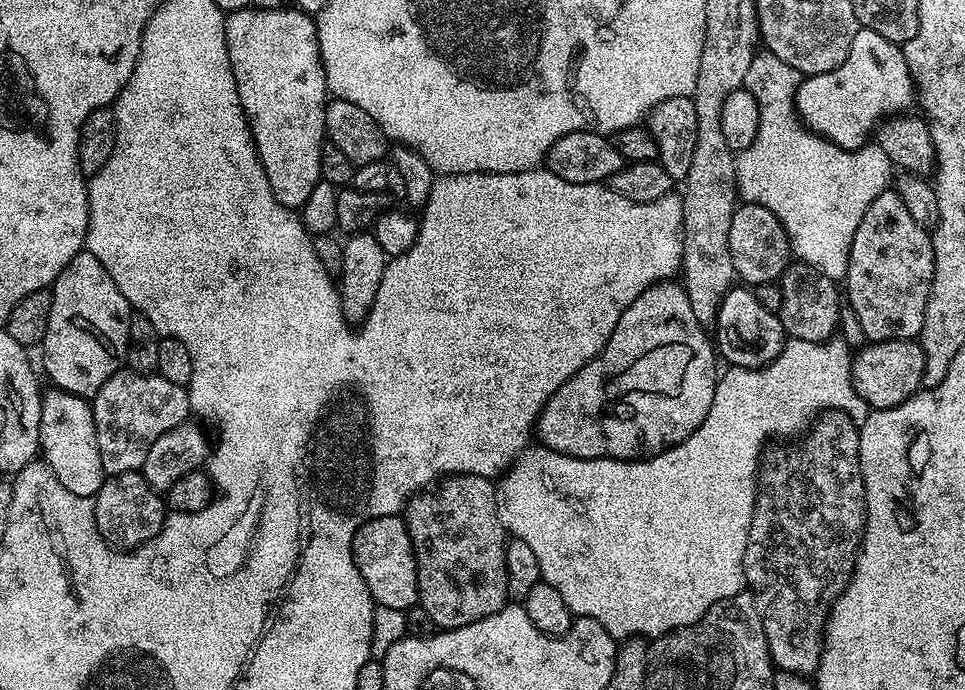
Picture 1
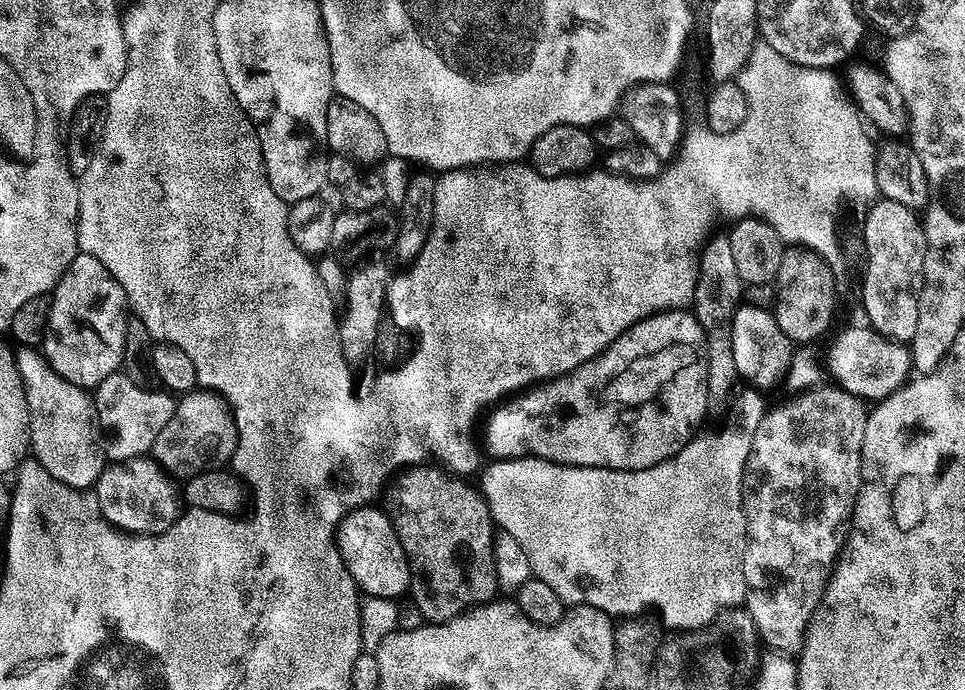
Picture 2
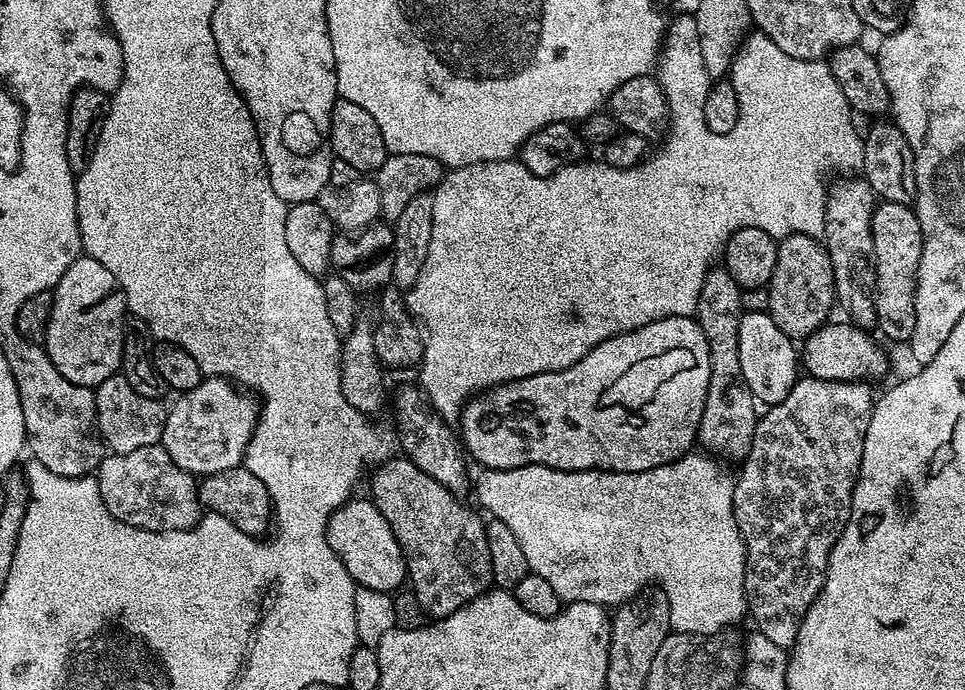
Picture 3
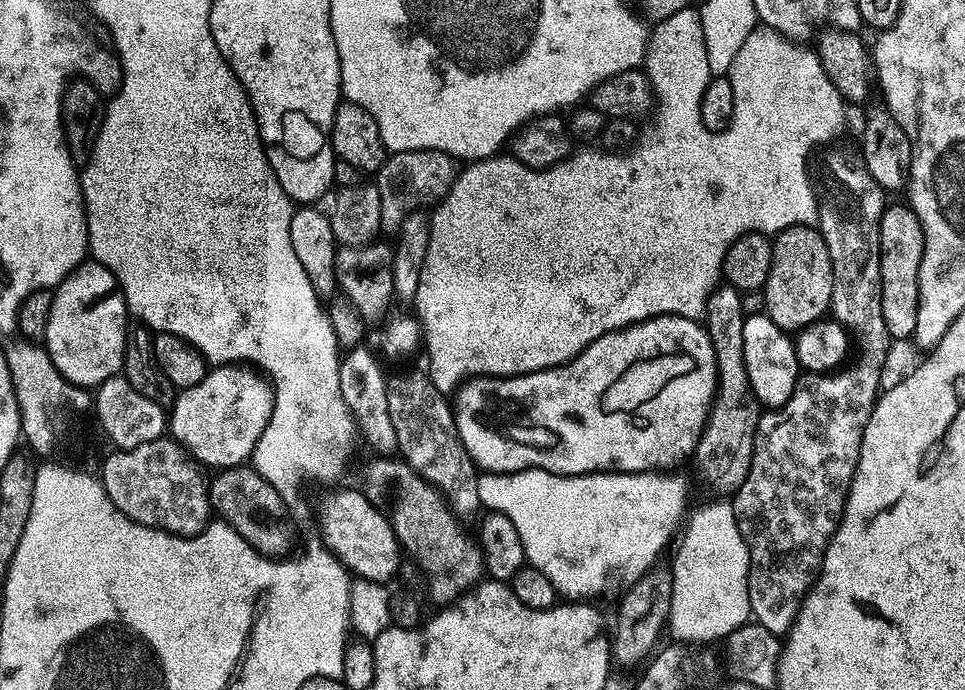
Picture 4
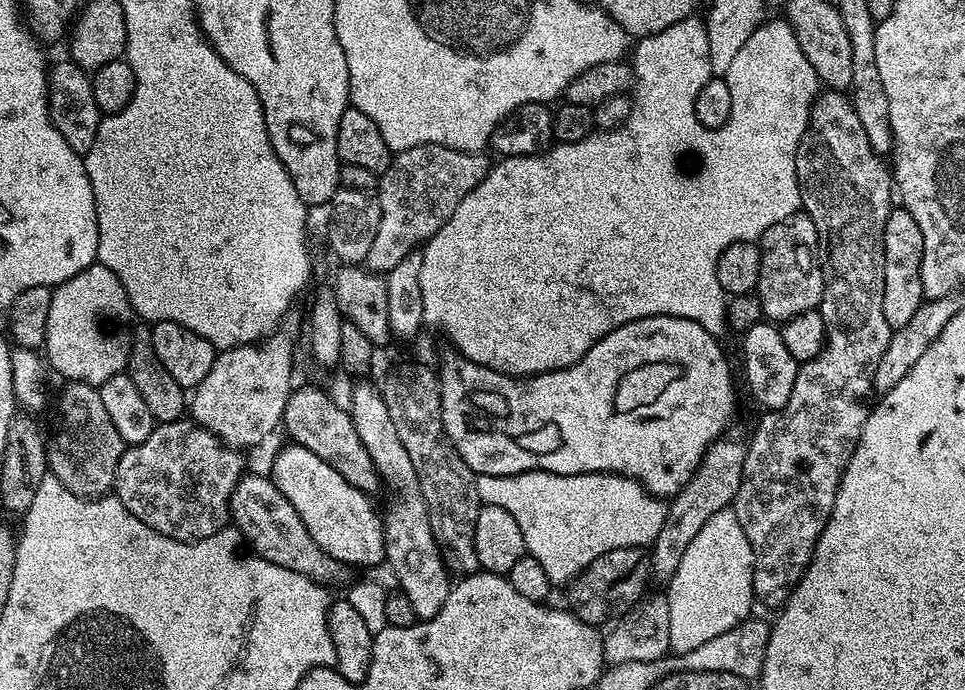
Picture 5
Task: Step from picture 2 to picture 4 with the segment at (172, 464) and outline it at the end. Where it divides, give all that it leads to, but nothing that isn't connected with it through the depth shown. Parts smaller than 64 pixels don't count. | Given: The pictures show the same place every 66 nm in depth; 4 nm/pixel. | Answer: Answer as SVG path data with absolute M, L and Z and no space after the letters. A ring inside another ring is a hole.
M240 362L217 365L209 369L202 382L181 389L177 393L170 408L168 428L173 439L183 445L197 463L208 468L214 466L213 468L218 470L239 467L251 457L258 438L265 432L272 418L274 402L275 387L255 367Z

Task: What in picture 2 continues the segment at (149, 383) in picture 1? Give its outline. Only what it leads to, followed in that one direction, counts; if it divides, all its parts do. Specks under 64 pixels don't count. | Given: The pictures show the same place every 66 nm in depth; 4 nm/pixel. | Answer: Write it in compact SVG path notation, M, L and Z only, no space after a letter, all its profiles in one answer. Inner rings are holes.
M121 370L110 374L94 389L97 422L106 445L107 459L129 460L147 453L162 428L176 412L177 397L163 387L145 386Z

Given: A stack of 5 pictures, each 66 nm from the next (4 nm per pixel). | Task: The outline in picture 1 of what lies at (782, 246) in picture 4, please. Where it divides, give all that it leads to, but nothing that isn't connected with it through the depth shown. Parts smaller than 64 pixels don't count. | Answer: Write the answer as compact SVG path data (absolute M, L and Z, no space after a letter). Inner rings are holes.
M792 262L789 263L778 283L782 290L782 306L778 313L780 325L783 326L789 337L814 342L815 344L823 344L837 335L836 327L840 324L840 304L842 308L842 292L841 289L840 292L836 289L839 288L837 281L826 278L826 274L822 274L816 268L811 268L806 263Z

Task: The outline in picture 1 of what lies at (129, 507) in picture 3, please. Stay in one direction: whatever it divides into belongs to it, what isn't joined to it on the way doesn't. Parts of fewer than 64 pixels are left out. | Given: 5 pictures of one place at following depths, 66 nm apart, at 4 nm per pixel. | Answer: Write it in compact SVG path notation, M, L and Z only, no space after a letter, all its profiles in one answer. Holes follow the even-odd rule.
M139 471L107 477L94 499L100 537L117 550L138 548L162 530L166 515L165 501L161 493L148 486Z

